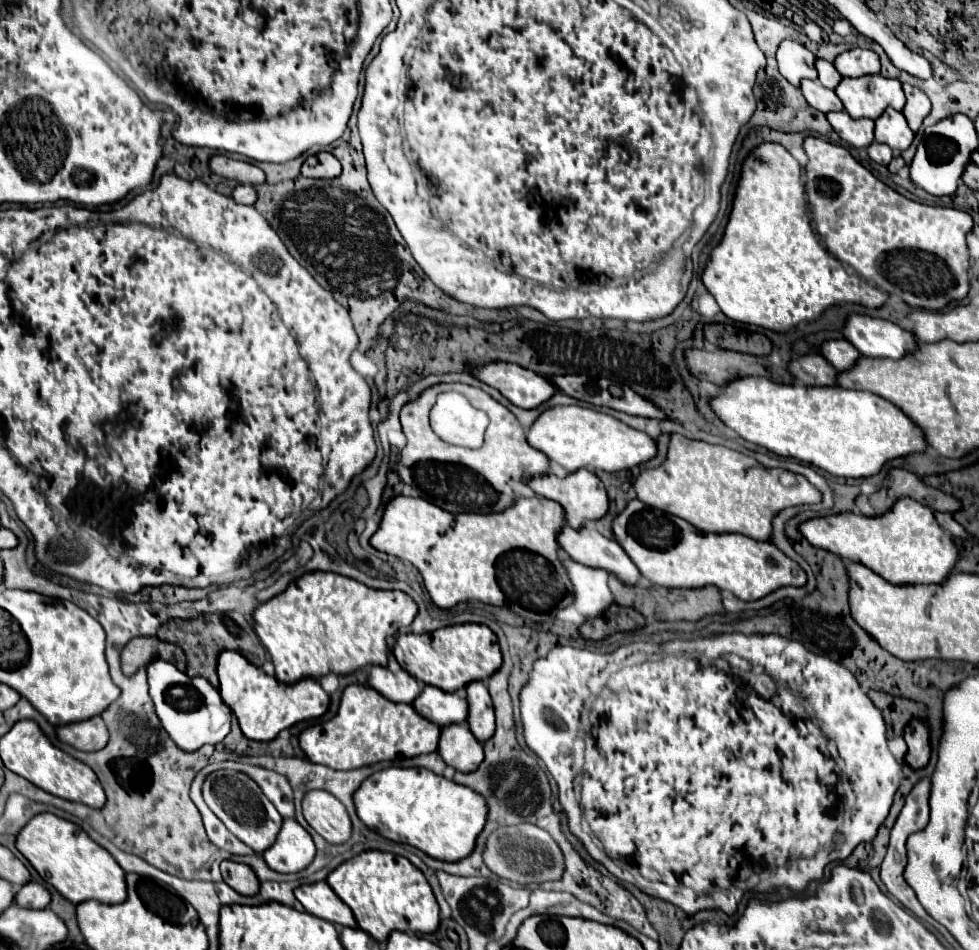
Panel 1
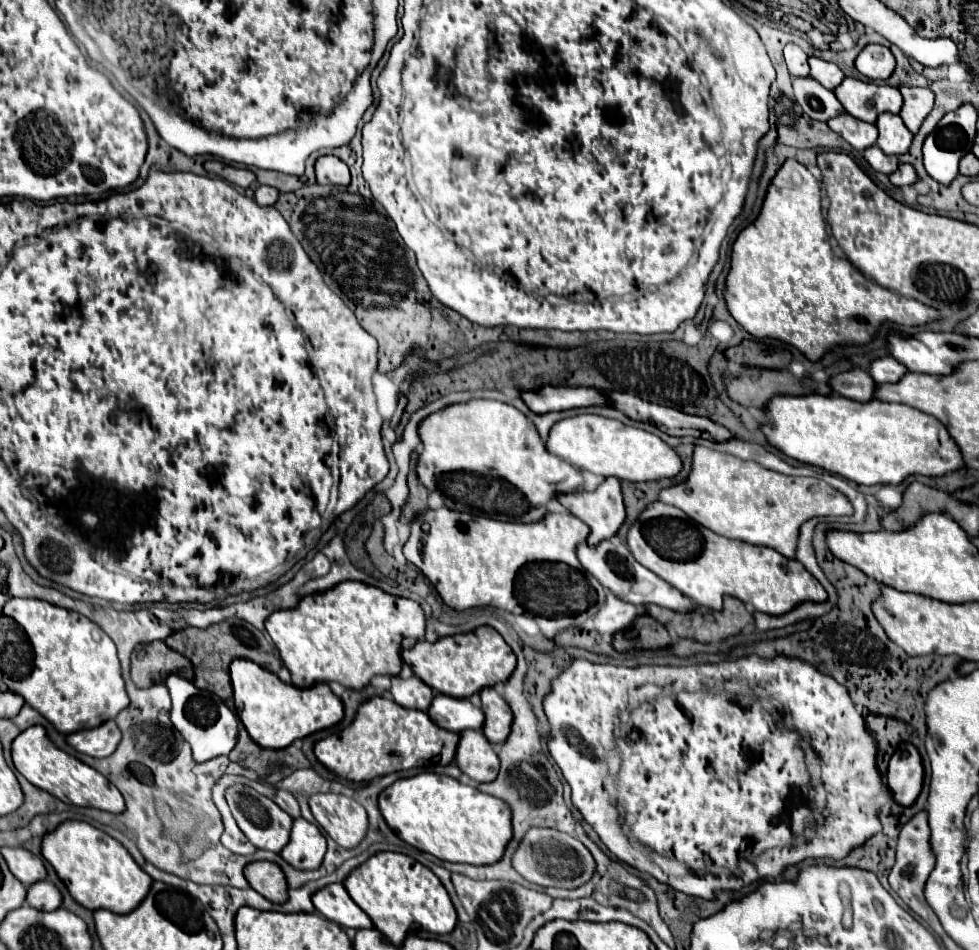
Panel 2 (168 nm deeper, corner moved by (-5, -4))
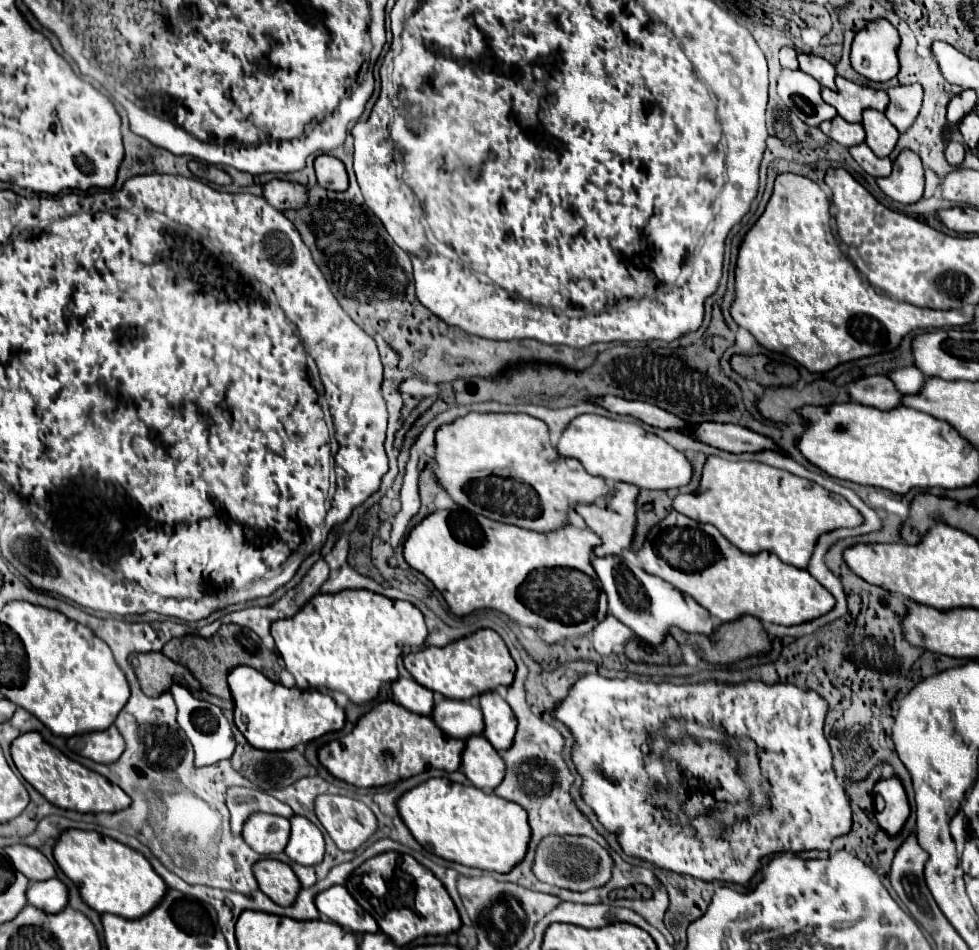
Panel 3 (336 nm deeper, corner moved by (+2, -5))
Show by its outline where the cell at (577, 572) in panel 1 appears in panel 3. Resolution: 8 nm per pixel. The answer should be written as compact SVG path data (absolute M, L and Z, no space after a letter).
M606 614L606 618L592 630L592 642L596 652L600 654L610 654L626 644L626 640L632 636L632 630L618 622L612 614Z

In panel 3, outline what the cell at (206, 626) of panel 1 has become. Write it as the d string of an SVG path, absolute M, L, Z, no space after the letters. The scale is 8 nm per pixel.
M222 624L220 630L212 638L202 638L202 636L196 636L196 634L172 638L170 642L164 644L162 654L168 656L174 662L186 666L208 694L214 694L214 696L224 698L224 700L232 700L228 684L226 684L226 676L236 666L256 668L258 672L266 674L274 682L278 682L278 676L282 672L278 656L274 652L268 652L262 646L262 640L258 638L258 634L254 634L250 628L244 628L244 626L238 626L238 624Z

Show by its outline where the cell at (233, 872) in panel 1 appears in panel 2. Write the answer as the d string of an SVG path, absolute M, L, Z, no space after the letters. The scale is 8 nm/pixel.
M253 861L245 867L245 877L251 883L251 887L267 897L273 903L285 903L287 901L287 883L285 873L277 863L271 861Z

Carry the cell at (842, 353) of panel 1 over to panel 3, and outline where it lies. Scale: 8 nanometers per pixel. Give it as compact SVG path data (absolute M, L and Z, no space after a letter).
M908 366L908 368L896 368L892 372L888 372L888 378L894 380L896 390L900 390L902 394L916 394L920 392L922 384L926 378L922 378L922 372L918 372L918 368Z

